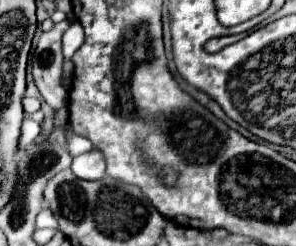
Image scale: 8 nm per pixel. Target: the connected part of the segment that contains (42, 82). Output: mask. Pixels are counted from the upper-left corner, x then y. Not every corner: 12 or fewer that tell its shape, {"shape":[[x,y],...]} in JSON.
{"shape":[[69,22],[43,32],[33,80],[51,108],[67,104],[61,86],[61,36]]}

